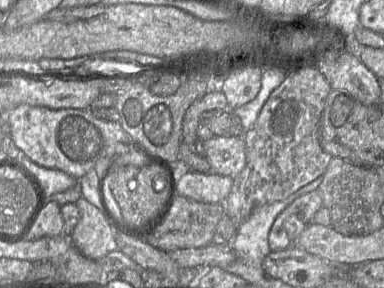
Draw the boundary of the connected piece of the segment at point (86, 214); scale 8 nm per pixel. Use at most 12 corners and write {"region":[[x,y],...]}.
{"region":[[83,197],[71,233],[92,260],[117,250],[106,215]]}

